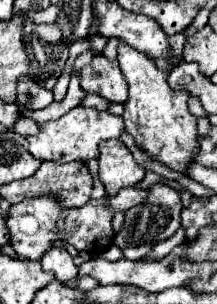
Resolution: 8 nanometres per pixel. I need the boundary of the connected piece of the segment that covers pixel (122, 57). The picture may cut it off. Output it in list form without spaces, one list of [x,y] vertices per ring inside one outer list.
[[[127,44],[119,46],[119,66],[129,84],[129,98],[123,104],[127,132],[133,136],[135,144],[153,160],[165,164],[169,170],[187,174],[187,168],[195,162],[199,152],[197,118],[187,108],[189,94],[173,92],[167,84],[167,72],[159,70],[149,56],[143,56],[143,52],[137,52]]]

